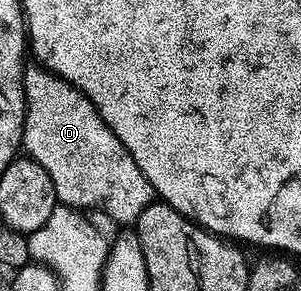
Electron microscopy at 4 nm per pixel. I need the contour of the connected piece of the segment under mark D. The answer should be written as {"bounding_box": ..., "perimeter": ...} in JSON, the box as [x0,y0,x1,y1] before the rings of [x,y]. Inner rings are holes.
{"bounding_box":[22,65,156,225],"perimeter":[[[41,65],[33,66],[27,66],[22,72],[22,84],[24,85],[24,93],[26,94],[26,116],[24,117],[24,125],[22,126],[22,147],[25,154],[29,158],[36,160],[40,165],[40,169],[44,169],[44,173],[48,173],[48,177],[52,177],[52,189],[56,193],[58,203],[61,206],[73,207],[75,209],[95,207],[96,210],[103,211],[114,223],[124,223],[120,225],[137,224],[140,213],[144,213],[144,209],[148,209],[148,205],[155,202],[156,199],[148,177],[144,177],[144,173],[140,173],[140,165],[136,161],[132,161],[132,153],[128,153],[128,149],[124,149],[120,137],[116,137],[116,133],[112,133],[112,129],[108,129],[108,125],[100,117],[96,105],[92,105],[90,98],[79,87],[74,87],[67,79],[61,79],[59,75],[52,74],[51,71],[46,70]]]}

